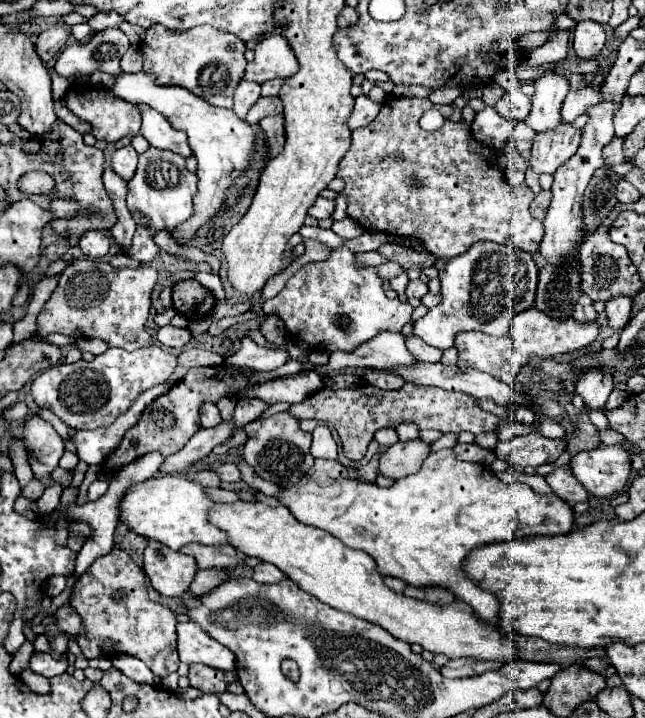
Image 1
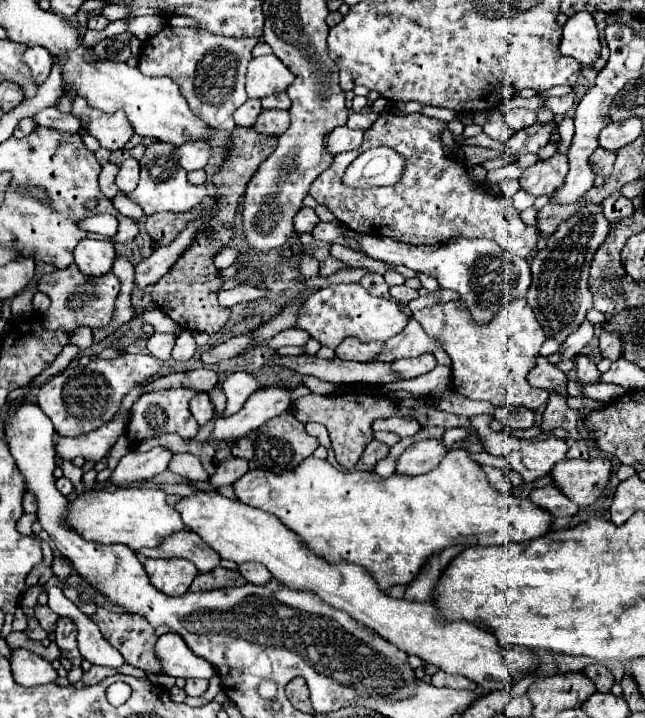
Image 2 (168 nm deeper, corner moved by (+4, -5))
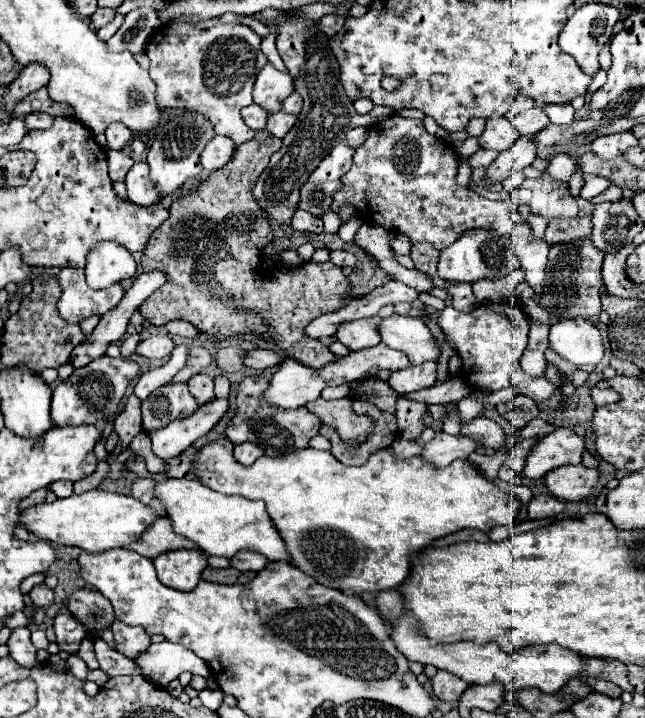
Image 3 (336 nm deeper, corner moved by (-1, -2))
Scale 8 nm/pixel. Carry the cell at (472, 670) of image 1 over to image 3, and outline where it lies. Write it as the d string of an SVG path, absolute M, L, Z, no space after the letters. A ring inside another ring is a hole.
M439 670L433 678L433 696L437 696L439 700L445 702L457 702L461 698L461 694L469 688L467 682L463 682L461 678L457 678L455 674L447 672L447 670Z

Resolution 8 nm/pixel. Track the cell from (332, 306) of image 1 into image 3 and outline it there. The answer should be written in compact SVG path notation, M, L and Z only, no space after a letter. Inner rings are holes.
M393 314L389 318L383 318L379 332L381 332L381 340L389 348L395 348L407 354L411 366L417 366L429 360L437 362L441 356L437 340L433 338L431 330L423 324L421 318Z

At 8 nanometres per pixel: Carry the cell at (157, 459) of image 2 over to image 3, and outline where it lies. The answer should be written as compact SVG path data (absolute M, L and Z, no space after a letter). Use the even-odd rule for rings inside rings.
M213 398L209 404L199 406L193 416L175 420L165 428L151 434L153 454L161 460L169 460L185 452L197 438L205 436L227 412L227 400Z

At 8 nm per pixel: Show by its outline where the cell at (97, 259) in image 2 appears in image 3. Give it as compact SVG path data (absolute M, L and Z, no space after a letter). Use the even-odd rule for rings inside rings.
M105 242L95 246L87 256L87 284L91 288L109 288L115 282L125 278L133 278L137 272L137 264L131 252L125 252L123 246L115 242Z

